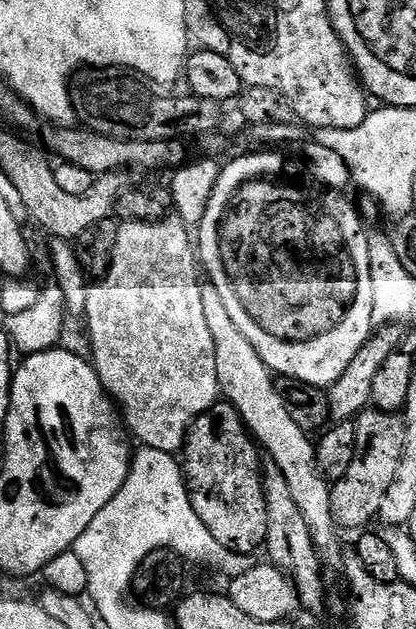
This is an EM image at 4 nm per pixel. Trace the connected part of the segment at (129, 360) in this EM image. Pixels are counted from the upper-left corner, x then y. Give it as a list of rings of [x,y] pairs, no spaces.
[[[169,216],[158,222],[125,221],[118,232],[118,244],[114,244],[114,260],[110,264],[110,272],[105,278],[93,281],[88,286],[86,306],[82,317],[82,322],[88,325],[86,335],[91,346],[90,361],[96,368],[100,383],[122,407],[122,417],[131,437],[135,441],[137,438],[141,447],[166,452],[173,456],[183,451],[192,423],[217,405],[221,397],[218,364],[214,360],[214,339],[210,337],[210,327],[206,325],[206,316],[202,313],[202,274],[198,269],[198,254],[194,249],[193,235],[191,238],[188,234],[191,234],[189,227],[185,226],[179,216]]]

